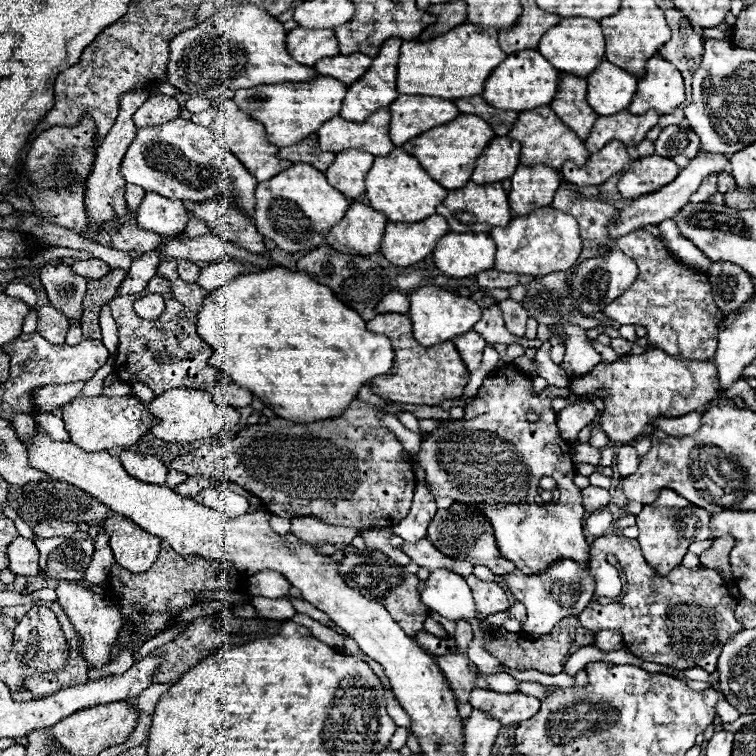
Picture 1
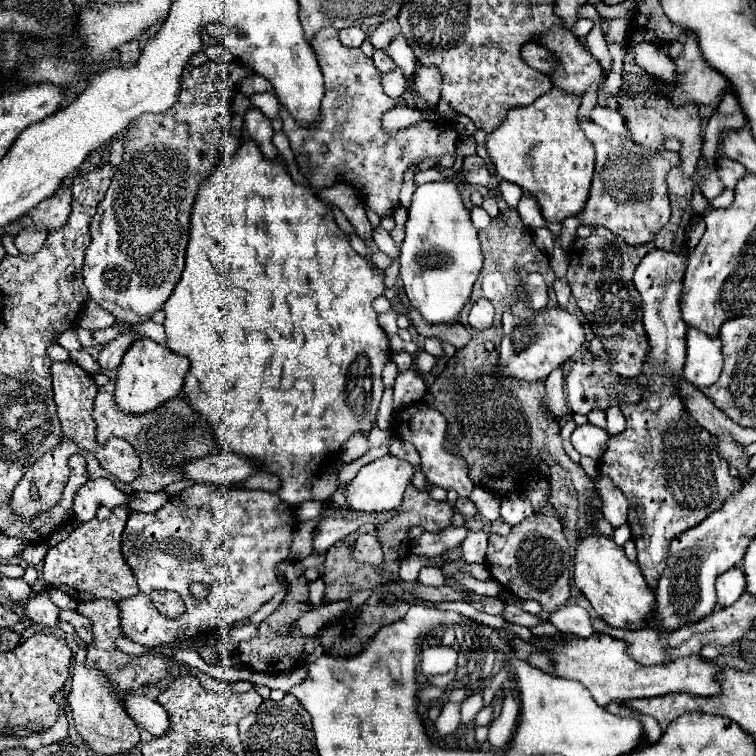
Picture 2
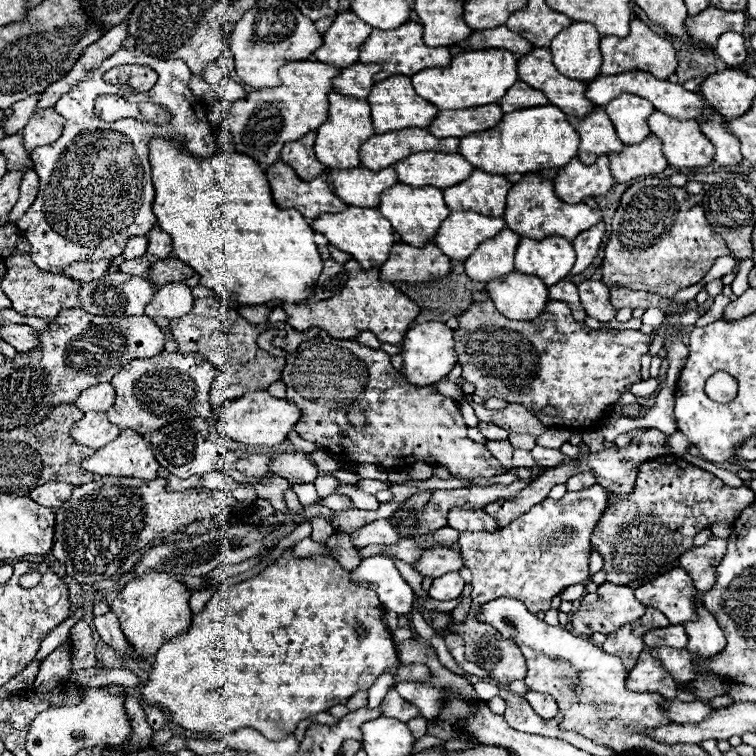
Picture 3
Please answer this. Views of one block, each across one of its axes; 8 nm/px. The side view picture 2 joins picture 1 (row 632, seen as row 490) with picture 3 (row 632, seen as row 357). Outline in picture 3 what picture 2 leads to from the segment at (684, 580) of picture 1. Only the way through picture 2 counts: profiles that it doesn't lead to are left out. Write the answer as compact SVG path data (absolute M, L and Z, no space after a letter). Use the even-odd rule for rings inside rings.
M674 624L674 626L666 626L666 628L656 628L646 632L644 636L646 646L650 648L658 648L658 646L670 646L670 648L686 648L688 644L688 636L684 632L682 624Z

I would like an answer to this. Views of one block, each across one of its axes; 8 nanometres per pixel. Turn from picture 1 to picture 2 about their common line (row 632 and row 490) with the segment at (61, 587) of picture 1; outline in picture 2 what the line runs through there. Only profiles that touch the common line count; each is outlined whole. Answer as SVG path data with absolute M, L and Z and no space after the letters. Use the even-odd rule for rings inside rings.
M96 478L96 480L88 480L78 492L76 492L76 500L74 500L74 514L76 520L86 522L92 520L96 516L96 510L100 506L106 508L116 508L128 502L128 496L120 490L116 490L116 486L106 480L106 478Z

